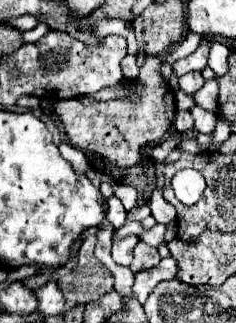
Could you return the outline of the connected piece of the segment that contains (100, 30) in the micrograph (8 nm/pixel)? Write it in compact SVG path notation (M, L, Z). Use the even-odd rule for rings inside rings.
M102 18L96 24L92 24L92 34L96 38L104 38L108 34L120 34L128 42L128 54L138 52L138 42L136 42L136 36L132 32L132 22L126 22L120 18Z

